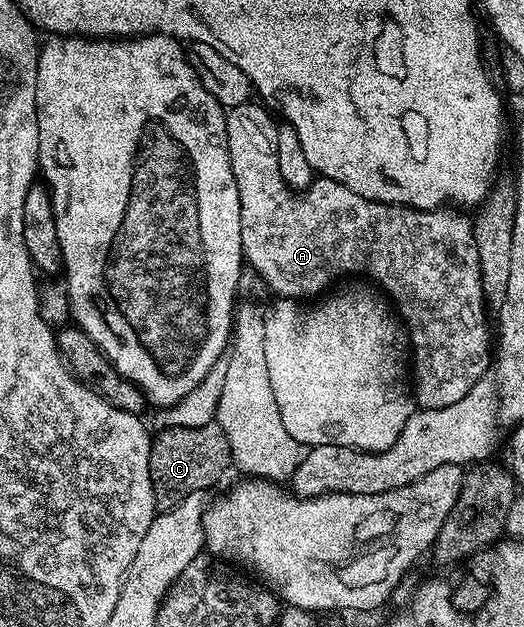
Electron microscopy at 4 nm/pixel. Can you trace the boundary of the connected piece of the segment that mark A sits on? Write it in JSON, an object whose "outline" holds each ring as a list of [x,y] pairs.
{"outline":[[[249,100],[231,107],[226,113],[226,140],[230,152],[230,168],[234,172],[234,180],[238,184],[240,219],[242,220],[242,248],[244,249],[245,263],[255,271],[259,281],[261,283],[265,282],[276,293],[276,296],[297,300],[312,300],[323,295],[325,293],[323,290],[335,278],[340,278],[343,274],[369,274],[377,282],[375,285],[390,299],[395,313],[399,315],[406,327],[406,338],[410,343],[410,370],[414,375],[415,405],[426,410],[433,410],[434,408],[446,408],[450,404],[458,404],[458,400],[462,400],[462,396],[466,396],[466,392],[470,392],[470,388],[474,388],[478,379],[487,374],[490,369],[490,344],[488,348],[488,317],[490,317],[490,314],[486,309],[484,293],[482,292],[478,248],[476,247],[476,237],[472,235],[473,219],[471,217],[467,218],[464,215],[467,213],[456,208],[415,210],[412,206],[391,206],[385,202],[366,200],[366,196],[358,196],[358,192],[350,192],[350,188],[346,188],[329,178],[317,177],[308,185],[307,190],[297,192],[290,189],[282,180],[282,172],[278,172],[277,123],[272,122],[271,117],[273,118],[273,115],[256,100]]]}

